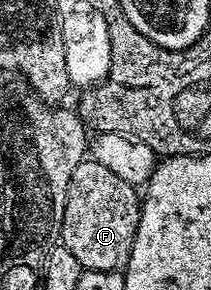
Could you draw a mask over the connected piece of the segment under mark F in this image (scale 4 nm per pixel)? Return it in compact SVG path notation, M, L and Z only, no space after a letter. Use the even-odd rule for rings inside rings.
M84 159L72 171L72 179L68 183L64 215L60 226L60 241L72 255L82 264L83 270L95 269L112 273L121 270L130 257L130 248L134 245L134 232L138 229L140 216L140 193L135 186L130 185L120 175L112 175L108 167L99 161Z

